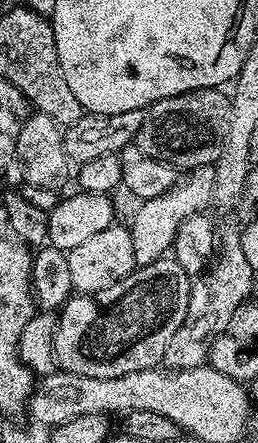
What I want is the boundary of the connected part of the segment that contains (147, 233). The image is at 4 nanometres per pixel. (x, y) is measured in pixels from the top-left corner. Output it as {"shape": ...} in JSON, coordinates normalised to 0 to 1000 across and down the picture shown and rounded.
{"shape":[[[783,372],[736,384],[713,404],[682,406],[674,422],[640,431],[640,440],[609,440],[593,449],[550,456],[523,481],[523,492],[500,499],[500,524],[516,540],[516,576],[527,600],[574,598],[624,587],[674,555],[678,533],[717,494],[756,481],[783,481],[822,460],[833,440],[833,375]]]}

